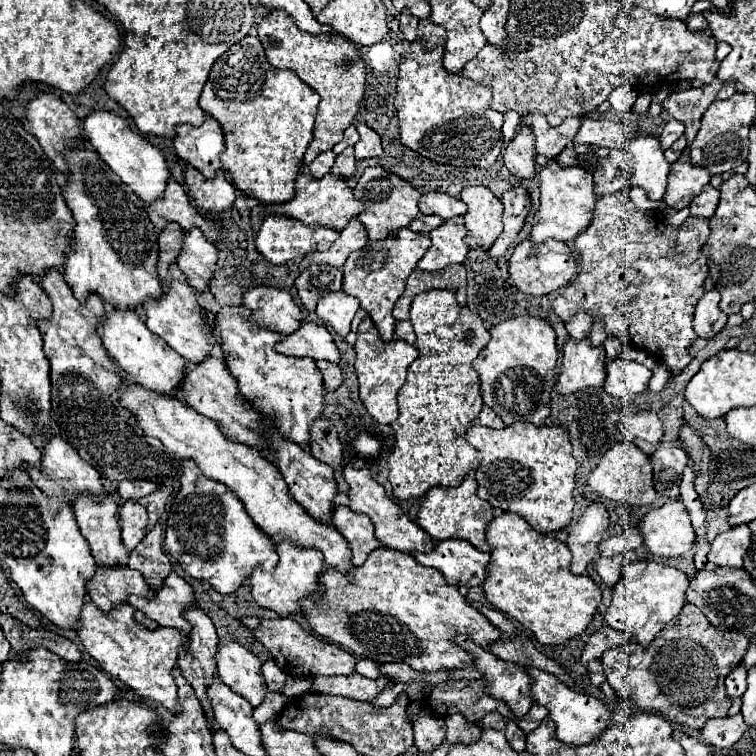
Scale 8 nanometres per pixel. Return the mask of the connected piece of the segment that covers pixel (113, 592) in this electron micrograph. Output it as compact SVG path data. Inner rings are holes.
M97 564L95 576L87 582L87 590L89 590L89 598L103 612L109 612L111 606L117 602L127 602L127 596L131 594L147 596L147 598L153 596L143 576L139 576L139 572L123 564L119 564L119 568L103 568Z

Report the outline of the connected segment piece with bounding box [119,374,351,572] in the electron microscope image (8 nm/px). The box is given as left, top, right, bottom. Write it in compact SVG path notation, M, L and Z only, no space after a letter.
M127 374L121 376L119 404L123 404L137 418L137 424L145 434L161 440L161 444L169 454L173 454L179 460L185 460L185 458L195 460L207 478L217 480L225 484L229 490L233 490L245 504L247 514L269 538L273 538L275 542L281 538L287 538L301 546L313 546L323 552L327 566L333 566L341 572L351 570L351 550L345 538L331 524L315 522L315 518L311 518L289 496L283 476L267 458L263 458L263 454L257 448L249 448L247 444L233 442L221 432L215 420L203 414L197 414L187 404L183 404L177 396L151 392L149 388L137 384Z

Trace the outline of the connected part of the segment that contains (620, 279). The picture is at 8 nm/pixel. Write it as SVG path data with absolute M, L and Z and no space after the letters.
M627 188L611 196L601 196L595 204L591 224L573 242L575 250L579 250L579 270L563 292L555 296L553 310L563 322L569 322L577 312L603 320L603 330L609 338L619 338L625 344L635 344L647 350L655 356L657 364L671 370L669 380L673 380L691 362L689 348L699 338L693 330L693 312L697 300L703 296L703 282L709 270L707 258L701 250L707 238L709 220L699 216L689 216L681 226L673 228L665 224L661 216L637 210Z

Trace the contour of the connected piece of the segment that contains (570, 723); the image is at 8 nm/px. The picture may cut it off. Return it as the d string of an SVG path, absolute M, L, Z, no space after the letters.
M527 666L525 670L533 678L533 682L531 682L531 694L533 694L533 698L539 704L543 704L549 710L549 718L555 722L555 726L557 726L557 738L561 742L575 744L575 746L589 744L609 724L611 712L605 708L605 704L599 698L595 698L595 696L587 698L587 694L581 694L581 692L569 688L567 684L559 682L557 676L551 676L549 672L543 672L539 668Z

